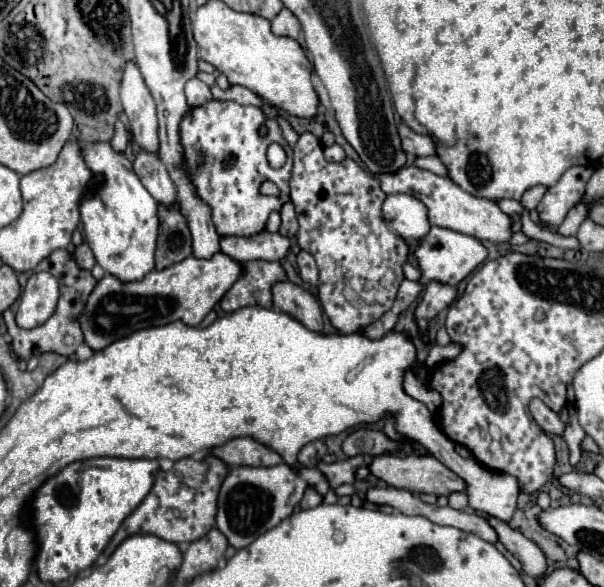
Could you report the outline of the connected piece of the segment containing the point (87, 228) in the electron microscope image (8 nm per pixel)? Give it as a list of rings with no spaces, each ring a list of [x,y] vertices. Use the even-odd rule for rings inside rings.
[[[91,142],[91,144],[83,146],[83,160],[85,160],[87,168],[93,172],[93,176],[103,176],[101,182],[97,182],[95,178],[89,182],[89,192],[81,198],[81,204],[79,204],[85,240],[87,240],[89,248],[93,250],[97,262],[103,266],[103,270],[107,274],[113,274],[123,282],[141,280],[147,272],[151,272],[155,268],[153,254],[155,254],[155,240],[157,240],[157,226],[159,226],[157,202],[145,190],[145,186],[139,182],[135,172],[131,172],[133,168],[131,168],[131,162],[127,160],[127,156],[123,152],[115,152],[109,142]]]

